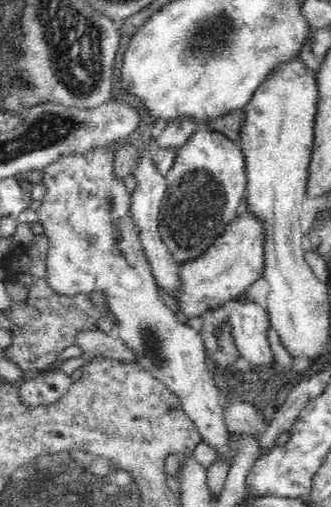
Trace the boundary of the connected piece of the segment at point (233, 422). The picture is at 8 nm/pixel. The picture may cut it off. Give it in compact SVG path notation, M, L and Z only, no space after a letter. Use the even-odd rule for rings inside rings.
M239 400L224 405L223 417L227 431L231 434L246 434L257 438L267 426L255 406Z

